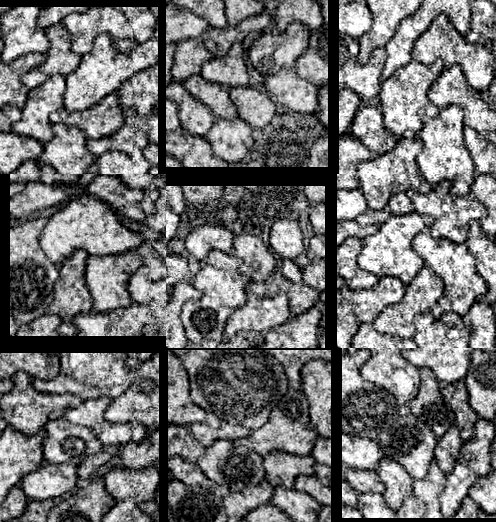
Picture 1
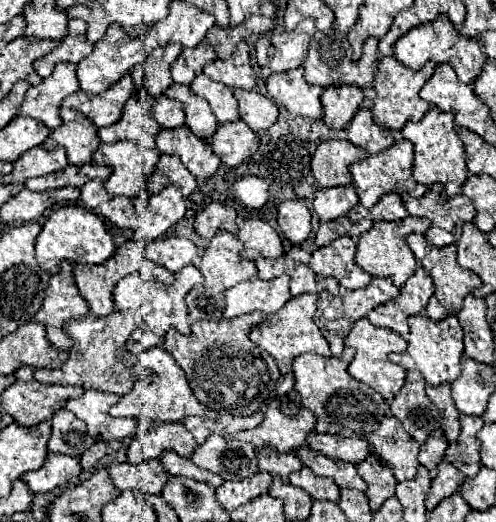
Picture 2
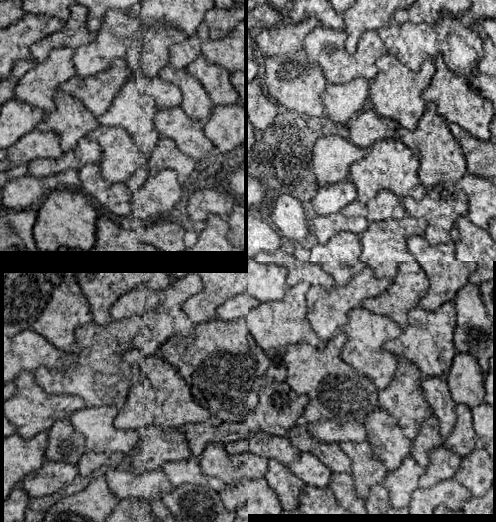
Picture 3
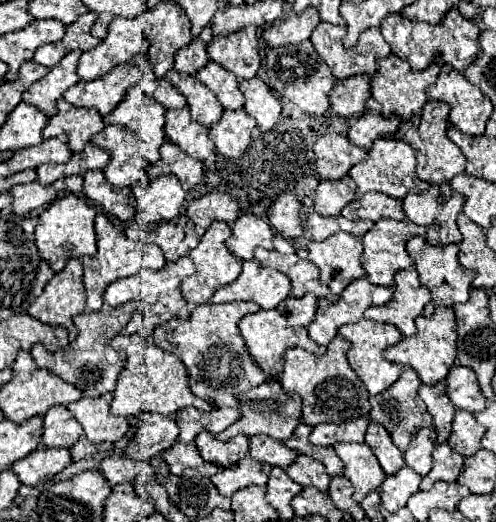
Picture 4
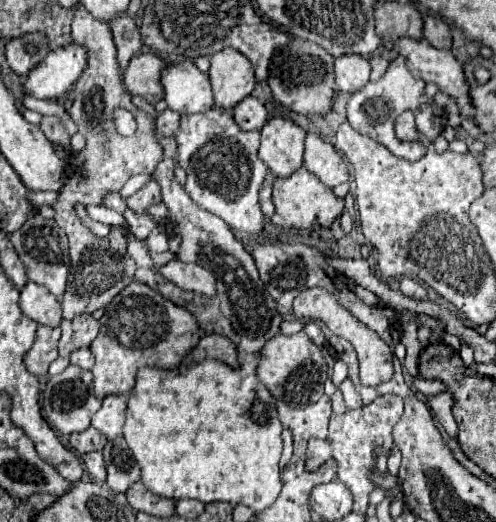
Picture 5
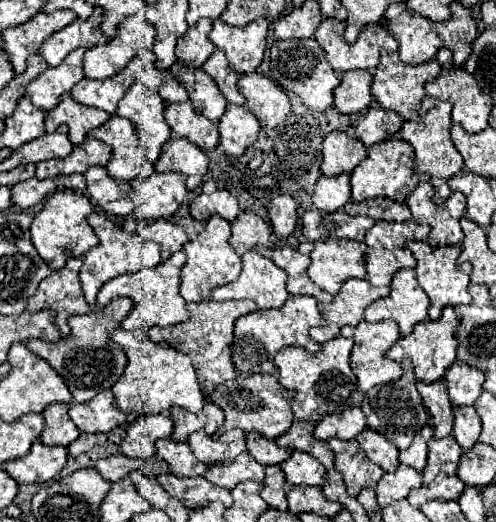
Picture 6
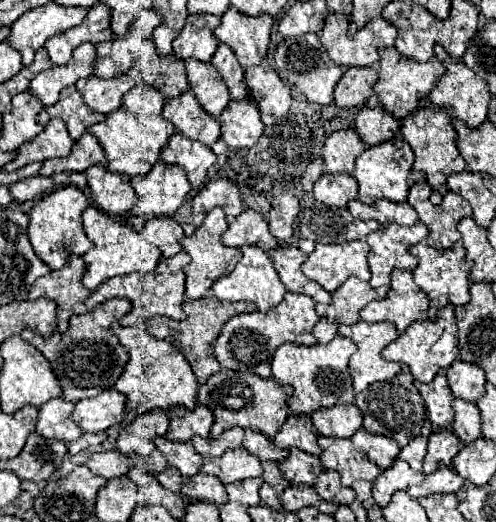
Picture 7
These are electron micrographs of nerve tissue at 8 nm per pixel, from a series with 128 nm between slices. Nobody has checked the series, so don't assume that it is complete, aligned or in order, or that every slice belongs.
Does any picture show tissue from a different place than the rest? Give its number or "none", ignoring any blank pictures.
5

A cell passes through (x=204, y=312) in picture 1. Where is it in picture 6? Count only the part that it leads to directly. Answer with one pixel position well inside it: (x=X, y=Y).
(x=210, y=261)

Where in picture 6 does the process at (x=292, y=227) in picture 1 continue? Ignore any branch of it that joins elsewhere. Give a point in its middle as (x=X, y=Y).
(x=283, y=210)

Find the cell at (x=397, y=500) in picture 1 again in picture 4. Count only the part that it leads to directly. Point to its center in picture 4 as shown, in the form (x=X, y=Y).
(x=362, y=469)

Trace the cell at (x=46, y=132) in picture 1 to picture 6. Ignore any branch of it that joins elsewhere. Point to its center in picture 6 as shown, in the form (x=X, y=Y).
(x=45, y=92)

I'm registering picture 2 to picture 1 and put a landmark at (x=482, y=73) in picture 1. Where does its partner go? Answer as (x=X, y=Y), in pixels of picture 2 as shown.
(x=474, y=74)

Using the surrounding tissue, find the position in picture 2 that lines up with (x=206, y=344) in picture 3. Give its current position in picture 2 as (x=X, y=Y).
(x=203, y=333)

